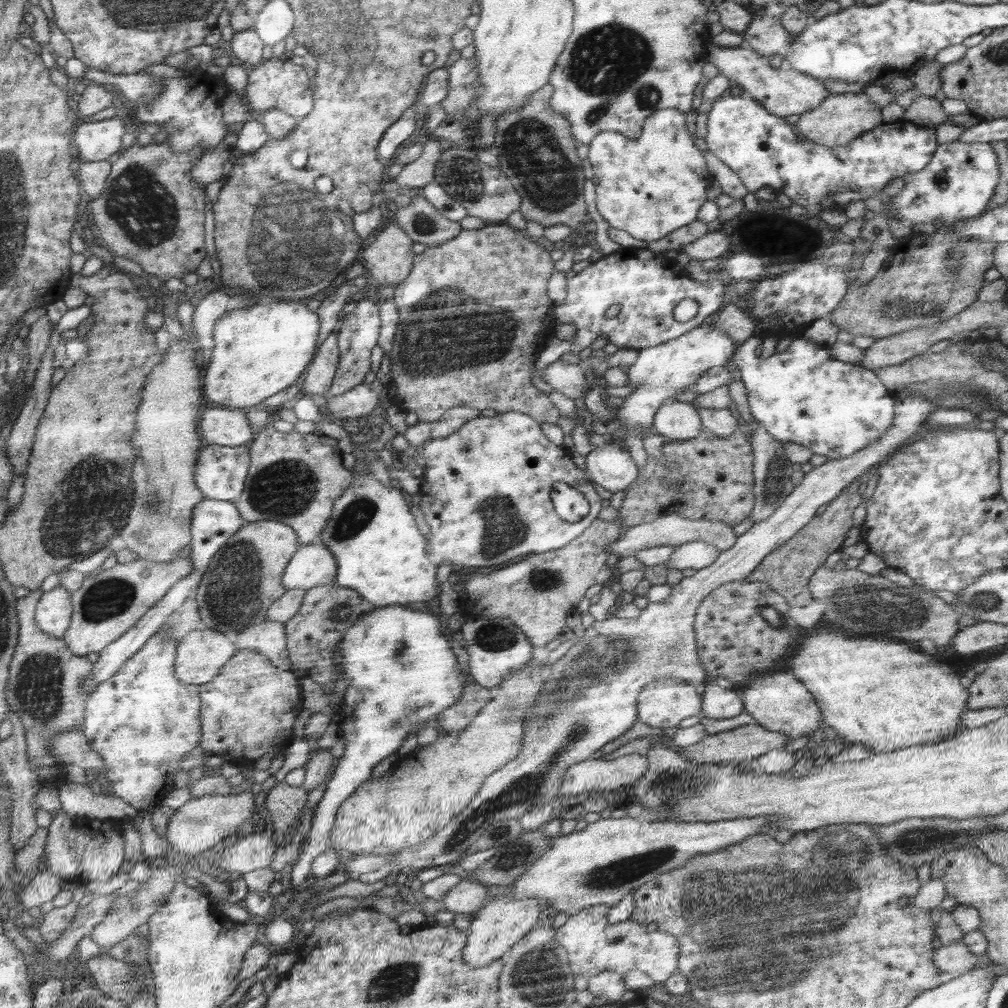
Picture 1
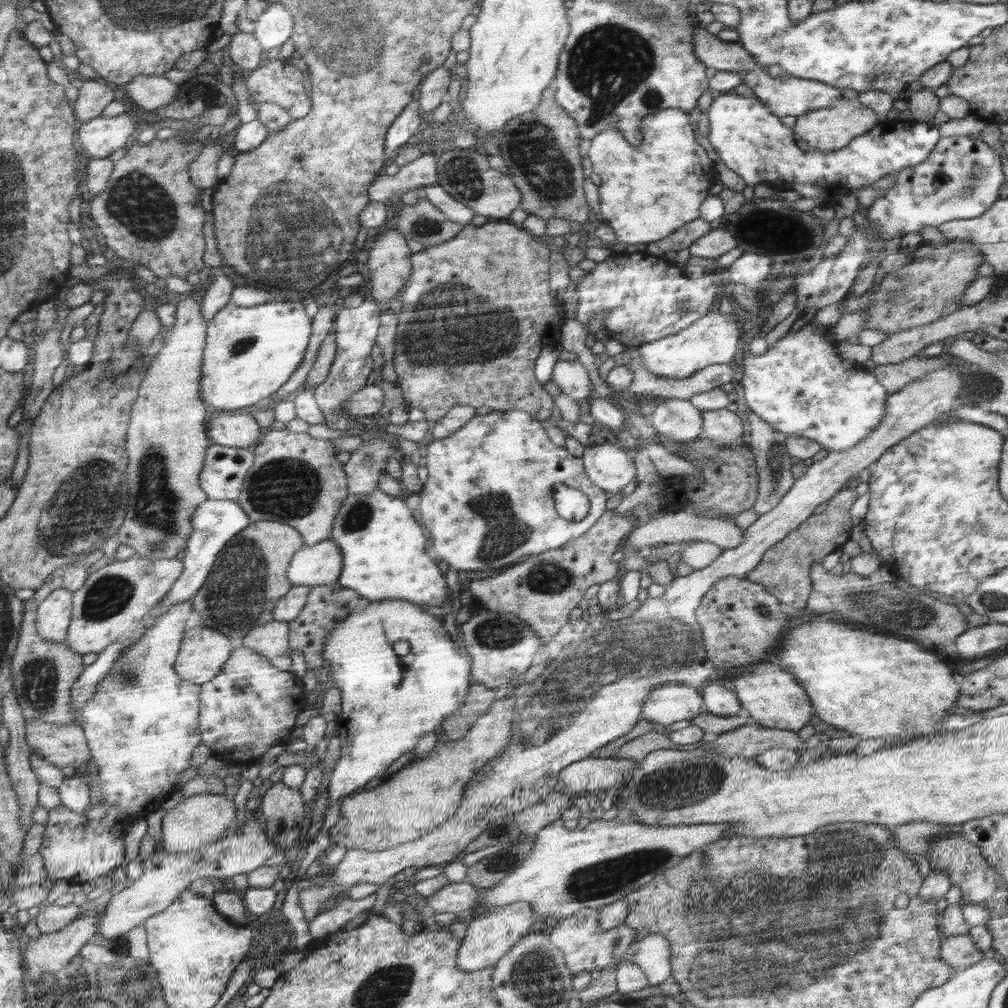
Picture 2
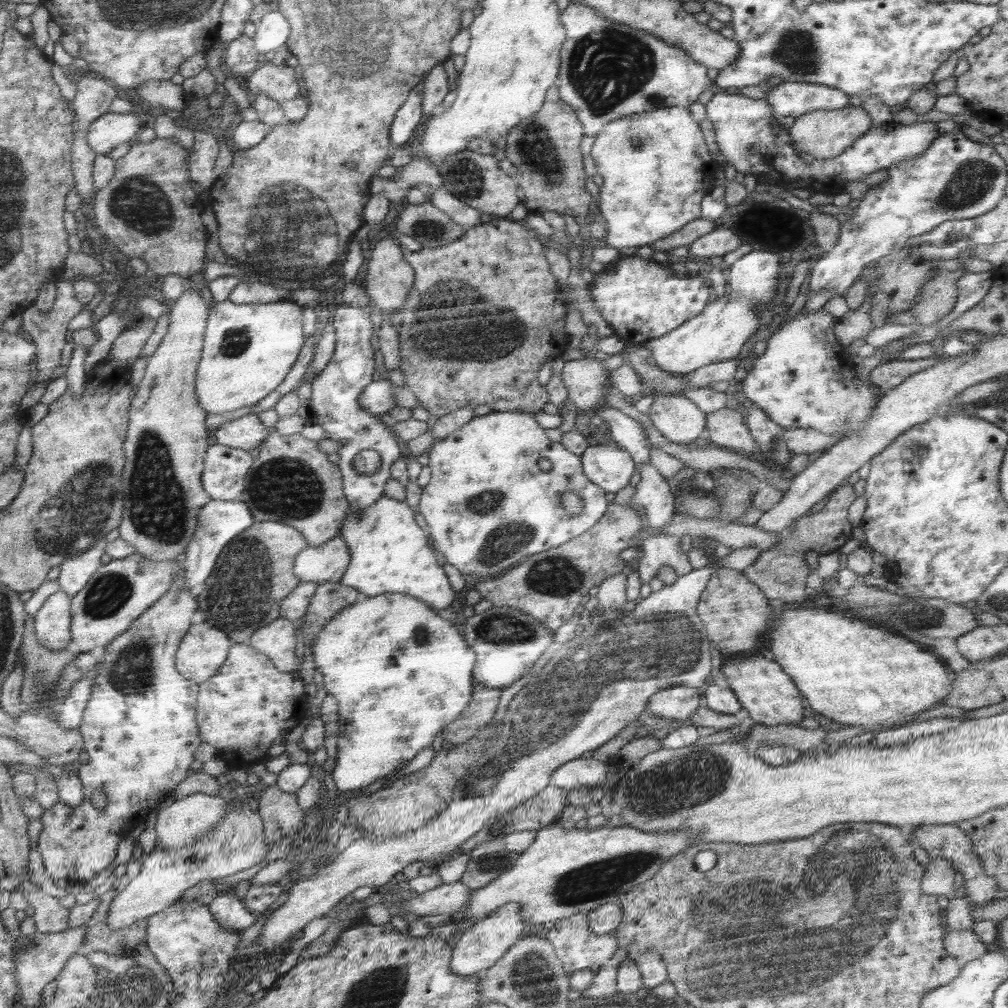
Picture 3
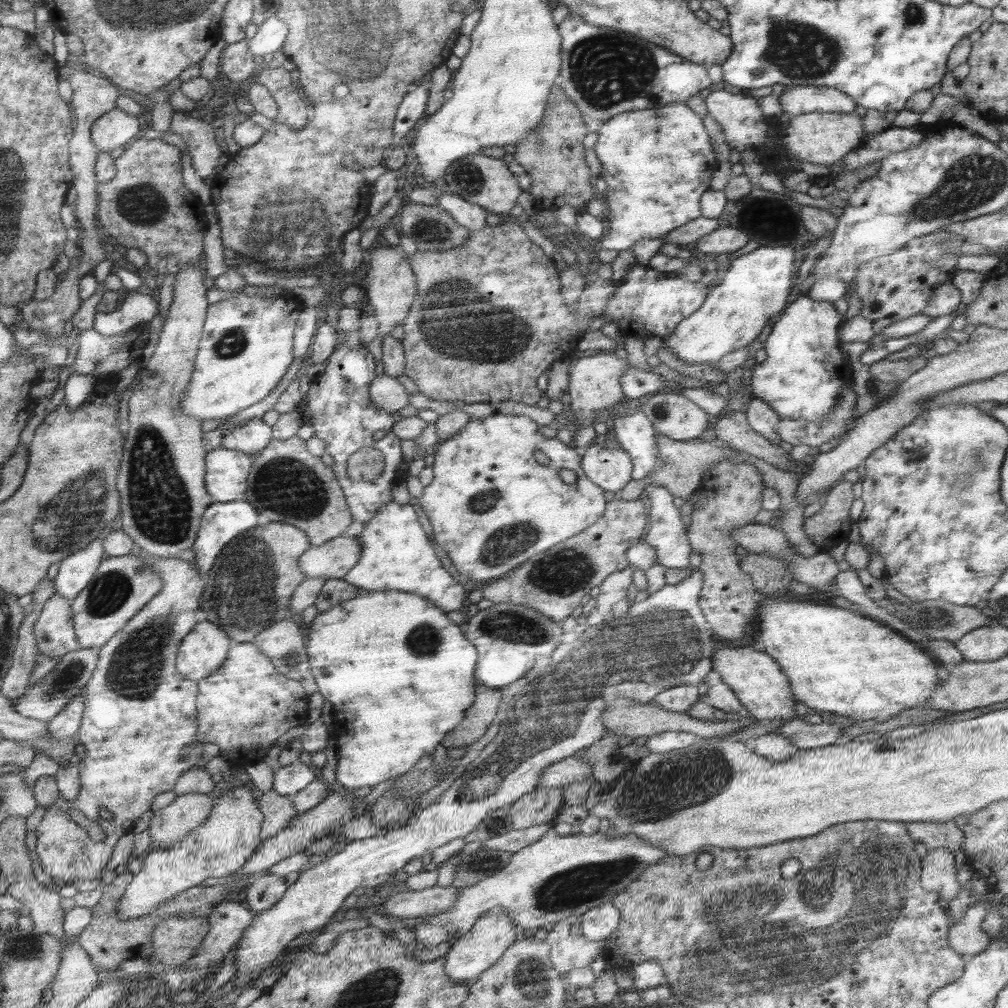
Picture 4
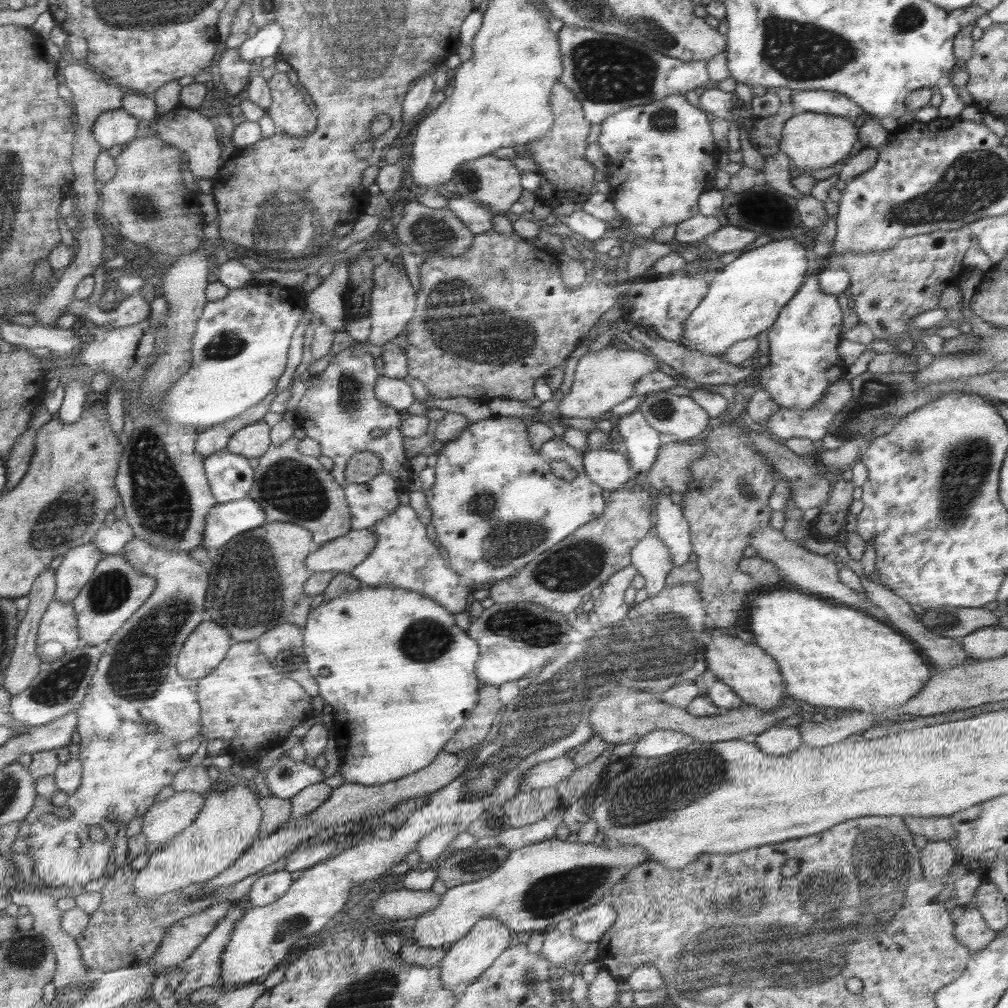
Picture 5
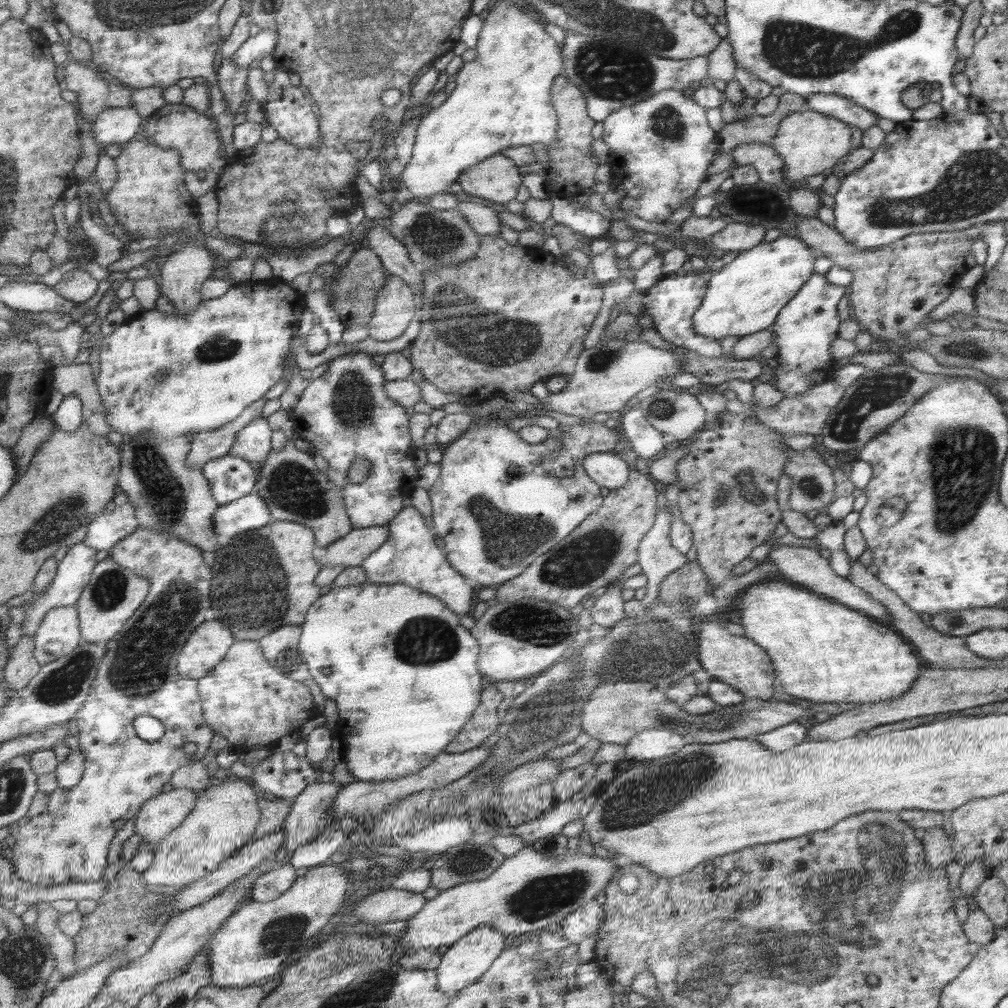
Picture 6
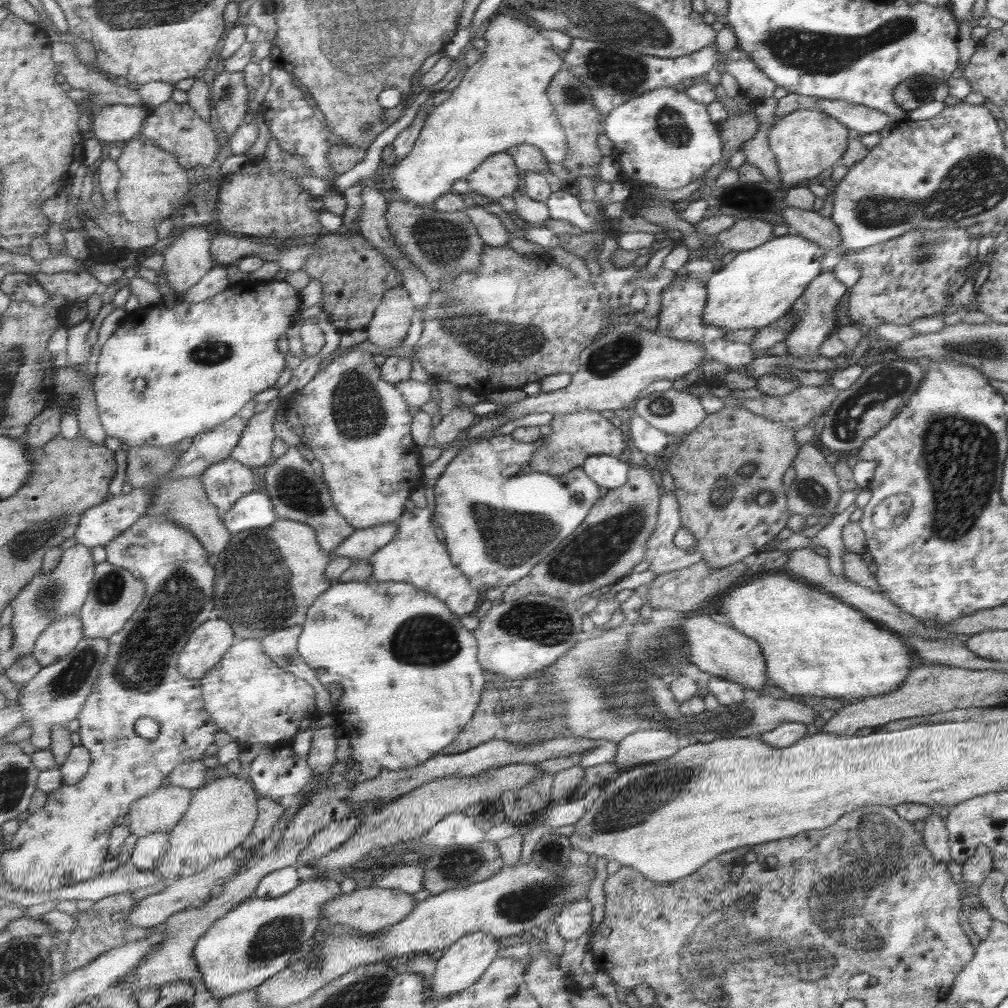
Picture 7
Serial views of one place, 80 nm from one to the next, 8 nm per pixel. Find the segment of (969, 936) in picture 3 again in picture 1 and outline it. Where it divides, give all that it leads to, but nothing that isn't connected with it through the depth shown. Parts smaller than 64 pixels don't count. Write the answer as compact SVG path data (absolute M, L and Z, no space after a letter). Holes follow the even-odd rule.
M957 940L948 946L936 948L933 959L936 969L950 975L951 979L968 973L975 968L978 962L976 954L971 953L963 940Z

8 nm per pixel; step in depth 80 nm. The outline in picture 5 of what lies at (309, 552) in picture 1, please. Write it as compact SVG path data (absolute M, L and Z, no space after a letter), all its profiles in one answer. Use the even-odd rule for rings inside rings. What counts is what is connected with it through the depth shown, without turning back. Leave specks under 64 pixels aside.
M371 529L355 530L343 537L335 538L326 545L317 547L306 558L306 565L314 573L351 572L376 546L375 531Z

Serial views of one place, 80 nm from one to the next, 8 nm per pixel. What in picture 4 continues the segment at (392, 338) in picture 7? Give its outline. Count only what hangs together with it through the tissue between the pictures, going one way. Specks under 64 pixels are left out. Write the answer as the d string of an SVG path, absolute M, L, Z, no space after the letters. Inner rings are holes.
M381 244L371 256L364 279L364 289L369 298L369 304L374 306L373 314L379 322L378 335L368 343L368 350L371 350L372 354L376 356L376 361L379 361L382 359L383 336L396 326L396 322L402 324L402 320L406 316L410 316L408 312L410 312L410 306L414 304L414 296L417 291L414 290L416 278L410 270L408 262L404 258L400 258L400 254L396 254L396 250L390 250L390 248L386 248L386 245Z

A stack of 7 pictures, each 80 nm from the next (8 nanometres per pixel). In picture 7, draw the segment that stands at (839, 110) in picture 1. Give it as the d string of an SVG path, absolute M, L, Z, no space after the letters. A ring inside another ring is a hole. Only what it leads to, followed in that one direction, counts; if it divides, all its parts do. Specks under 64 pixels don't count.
M817 108L800 109L786 116L783 116L777 123L774 123L769 130L768 140L769 148L779 166L779 176L781 178L779 185L783 188L794 186L797 182L808 180L818 176L822 170L828 170L832 164L844 154L848 142L848 129L839 119L834 120L832 115L826 114Z

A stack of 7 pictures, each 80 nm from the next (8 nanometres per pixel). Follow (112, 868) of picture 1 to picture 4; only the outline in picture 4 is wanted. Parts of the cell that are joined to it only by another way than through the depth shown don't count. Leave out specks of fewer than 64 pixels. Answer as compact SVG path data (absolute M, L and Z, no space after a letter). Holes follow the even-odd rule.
M136 548L132 554L142 564L150 565L161 574L165 585L163 590L144 606L135 617L127 622L107 644L99 647L98 662L91 680L87 682L84 690L85 707L81 725L76 731L76 736L86 748L86 755L77 759L79 767L79 779L81 787L76 800L58 798L54 806L46 808L42 820L36 832L36 853L42 863L42 869L55 880L66 884L79 884L80 882L104 878L104 870L108 870L108 862L112 862L112 854L116 854L116 846L124 842L124 835L132 832L134 822L152 808L152 800L166 792L173 790L176 782L187 770L196 766L202 757L203 745L196 743L186 756L182 756L182 750L193 744L196 736L196 696L198 688L196 682L184 680L180 674L176 676L174 660L178 652L178 644L182 638L194 628L198 622L194 616L200 610L200 577L196 567L188 561L174 558L158 558L148 554L141 548ZM68 810L82 812L91 822L90 829L82 828L68 816Z

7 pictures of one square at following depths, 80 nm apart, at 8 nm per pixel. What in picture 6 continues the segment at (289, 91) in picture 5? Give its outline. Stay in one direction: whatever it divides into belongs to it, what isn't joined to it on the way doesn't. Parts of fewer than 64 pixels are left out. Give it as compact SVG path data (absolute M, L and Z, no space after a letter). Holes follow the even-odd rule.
M275 69L274 80L268 87L268 96L263 104L266 120L278 131L279 137L298 148L320 148L323 135L318 130L318 118L312 110L312 98L306 98L307 87L296 88L288 80L288 72Z

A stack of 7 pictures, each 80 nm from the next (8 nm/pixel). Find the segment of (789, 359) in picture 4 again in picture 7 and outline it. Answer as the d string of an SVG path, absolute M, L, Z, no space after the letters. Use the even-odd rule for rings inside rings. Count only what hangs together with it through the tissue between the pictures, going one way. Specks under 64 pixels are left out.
M833 269L816 276L815 280L807 286L806 292L799 298L796 304L791 306L791 314L797 316L793 329L783 340L788 347L788 356L801 357L818 352L824 342L824 338L835 328L834 308L837 308L838 300L846 292L846 285L836 280Z

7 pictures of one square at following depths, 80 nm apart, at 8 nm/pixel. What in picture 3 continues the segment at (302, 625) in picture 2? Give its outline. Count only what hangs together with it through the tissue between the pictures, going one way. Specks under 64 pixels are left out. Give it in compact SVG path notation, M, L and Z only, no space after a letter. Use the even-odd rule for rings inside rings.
M340 581L319 583L305 616L296 622L296 636L304 640L308 654L312 652L313 642L324 626L347 606L360 602L360 598L366 598L364 593Z

